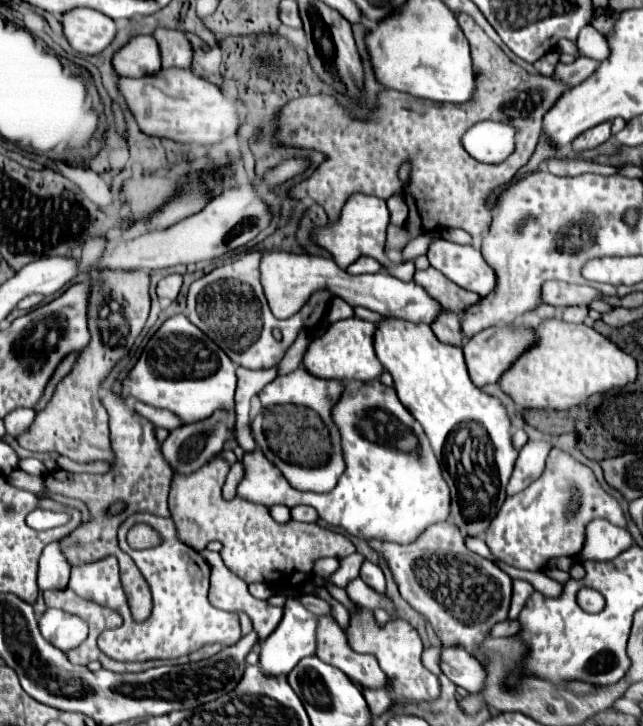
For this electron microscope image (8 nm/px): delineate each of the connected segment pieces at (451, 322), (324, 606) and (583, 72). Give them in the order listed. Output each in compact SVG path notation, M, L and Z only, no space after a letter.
M444 310L444 314L440 314L440 322L436 322L436 326L432 326L436 338L440 338L440 342L450 344L450 346L462 346L464 340L464 332L460 328L460 320L456 314Z
M304 594L302 598L304 598L304 606L308 606L308 610L312 610L316 616L332 616L332 606L326 600L314 594Z
M580 56L576 58L574 64L566 66L566 64L558 64L554 76L560 78L562 82L568 82L568 86L578 86L580 82L584 82L588 76L592 76L596 72L596 68L600 66L598 60L594 58L586 58L586 56Z

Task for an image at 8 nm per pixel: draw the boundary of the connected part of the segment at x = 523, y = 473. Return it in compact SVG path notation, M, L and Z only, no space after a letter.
M530 440L522 446L514 472L512 472L512 478L506 488L508 496L524 490L528 484L532 484L544 472L544 464L546 464L550 448L552 446L542 440Z

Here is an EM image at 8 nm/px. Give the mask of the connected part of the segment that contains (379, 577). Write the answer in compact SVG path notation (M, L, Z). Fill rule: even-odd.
M364 560L362 570L360 570L360 578L362 578L370 588L374 588L376 592L380 592L380 594L386 592L386 578L384 578L384 572L382 572L382 568L380 568L378 564Z

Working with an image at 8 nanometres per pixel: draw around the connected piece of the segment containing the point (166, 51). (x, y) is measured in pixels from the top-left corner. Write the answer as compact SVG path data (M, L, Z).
M158 28L154 38L162 52L162 68L190 68L192 46L182 32Z

